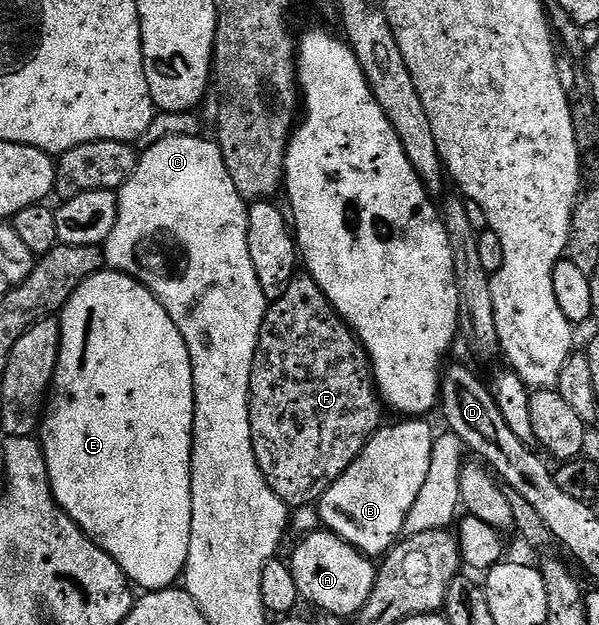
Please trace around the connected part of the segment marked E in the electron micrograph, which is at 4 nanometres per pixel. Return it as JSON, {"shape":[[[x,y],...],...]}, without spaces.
{"shape":[[[103,269],[95,273],[67,301],[67,305],[59,316],[61,320],[61,348],[57,358],[57,368],[53,374],[53,386],[47,396],[47,406],[39,428],[41,448],[47,461],[49,484],[53,490],[55,501],[79,525],[87,537],[91,537],[120,565],[130,583],[142,592],[163,591],[172,587],[182,578],[187,553],[191,545],[191,461],[193,460],[193,422],[195,421],[195,393],[193,392],[193,370],[191,357],[187,353],[187,341],[183,341],[183,333],[175,329],[175,321],[171,321],[171,313],[163,309],[163,305],[135,277],[125,275],[121,271]]]}

